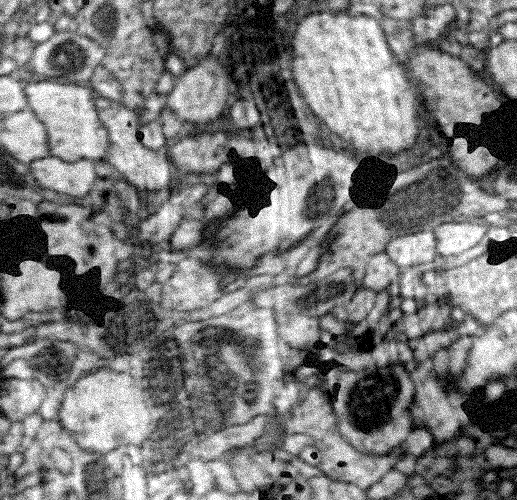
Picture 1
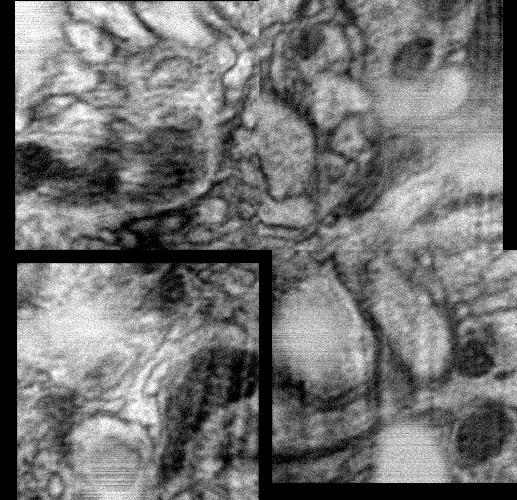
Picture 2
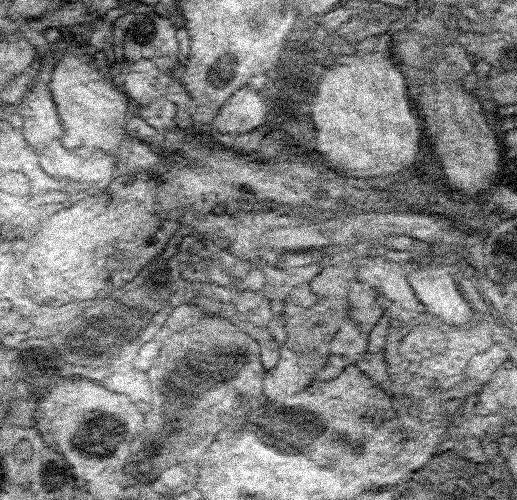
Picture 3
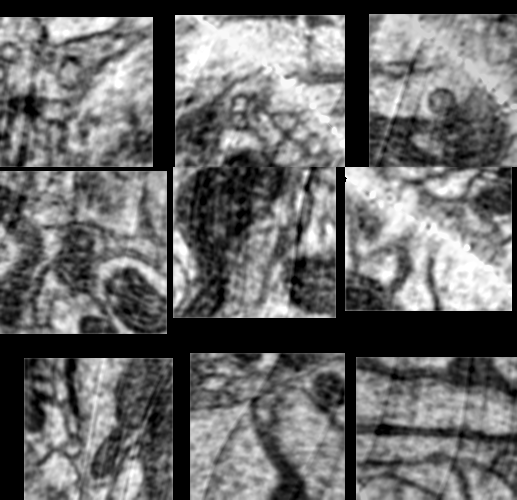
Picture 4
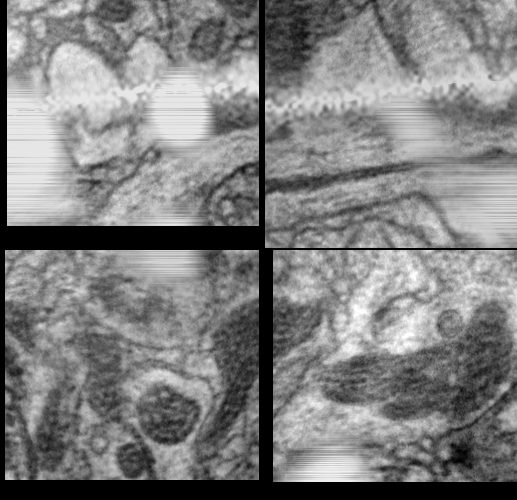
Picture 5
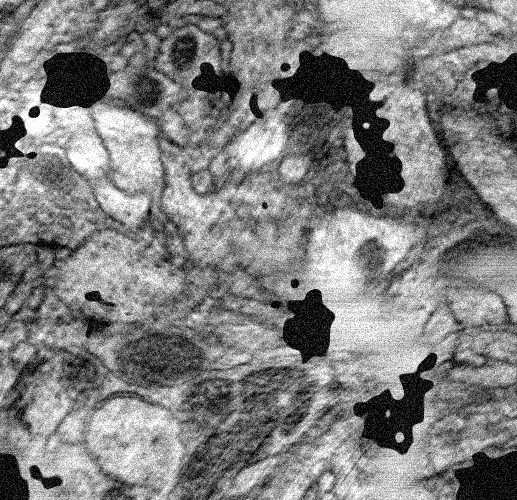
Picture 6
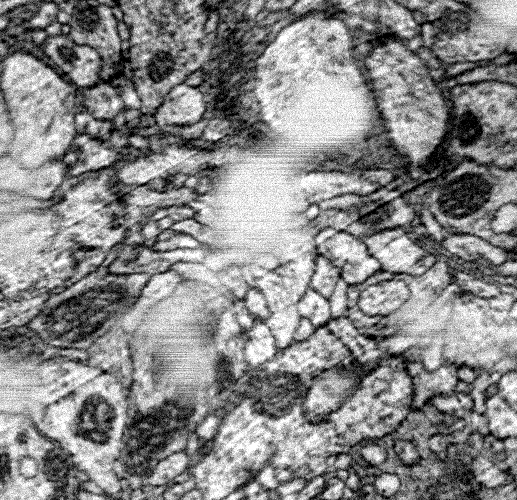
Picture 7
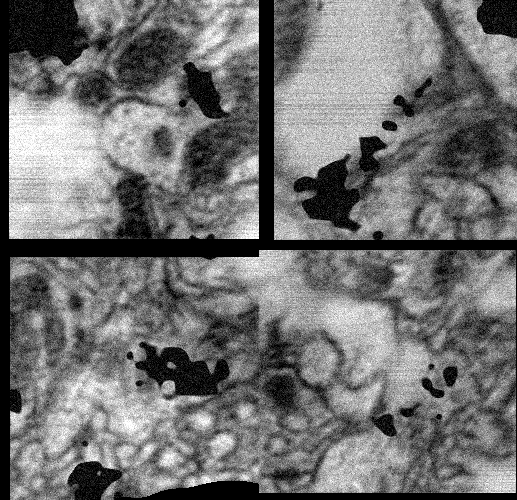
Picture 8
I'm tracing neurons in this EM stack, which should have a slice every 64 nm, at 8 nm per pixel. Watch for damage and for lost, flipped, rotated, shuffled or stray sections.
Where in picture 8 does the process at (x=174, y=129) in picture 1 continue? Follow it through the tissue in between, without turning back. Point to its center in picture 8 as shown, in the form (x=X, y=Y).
(x=455, y=317)

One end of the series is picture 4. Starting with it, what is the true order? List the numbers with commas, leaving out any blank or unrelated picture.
4, 5, 2, 3, 7, 8, 6, 1

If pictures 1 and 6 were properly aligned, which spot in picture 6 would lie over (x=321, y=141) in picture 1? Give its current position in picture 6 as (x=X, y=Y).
(x=360, y=207)

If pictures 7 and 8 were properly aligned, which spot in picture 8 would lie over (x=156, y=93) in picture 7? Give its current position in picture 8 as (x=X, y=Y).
(x=484, y=276)

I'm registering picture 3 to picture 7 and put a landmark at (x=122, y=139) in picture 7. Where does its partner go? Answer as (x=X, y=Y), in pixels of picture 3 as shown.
(x=173, y=145)

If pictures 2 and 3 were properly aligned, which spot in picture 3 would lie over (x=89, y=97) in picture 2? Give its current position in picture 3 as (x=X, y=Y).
(x=358, y=359)

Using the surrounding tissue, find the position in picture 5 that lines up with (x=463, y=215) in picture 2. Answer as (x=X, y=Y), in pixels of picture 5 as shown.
(x=287, y=193)

